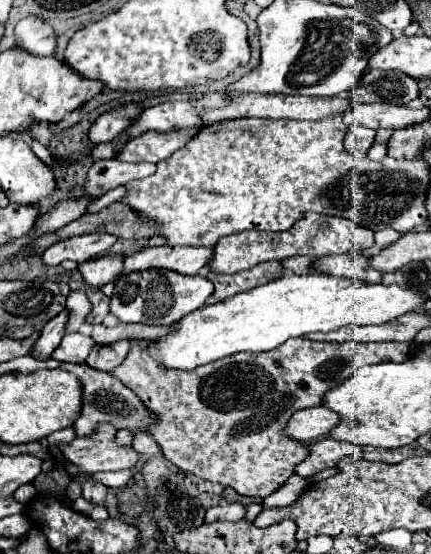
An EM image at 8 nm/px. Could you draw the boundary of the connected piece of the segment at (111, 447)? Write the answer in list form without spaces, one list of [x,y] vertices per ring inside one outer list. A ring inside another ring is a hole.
[[[101,425],[93,437],[75,437],[70,443],[60,444],[59,449],[67,461],[85,473],[129,469],[139,461],[139,453],[131,445],[117,445],[115,433],[113,425]]]

